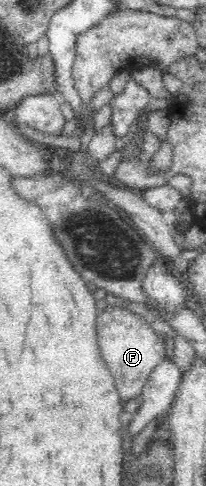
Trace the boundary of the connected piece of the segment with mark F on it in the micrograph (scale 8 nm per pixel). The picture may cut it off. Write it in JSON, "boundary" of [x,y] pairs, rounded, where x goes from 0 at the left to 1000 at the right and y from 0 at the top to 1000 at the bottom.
{"boundary":[[[534,621],[471,650],[471,695],[495,741],[549,770],[583,819],[607,831],[641,821],[675,821],[714,778],[811,733],[801,695],[762,687],[680,648]]]}

